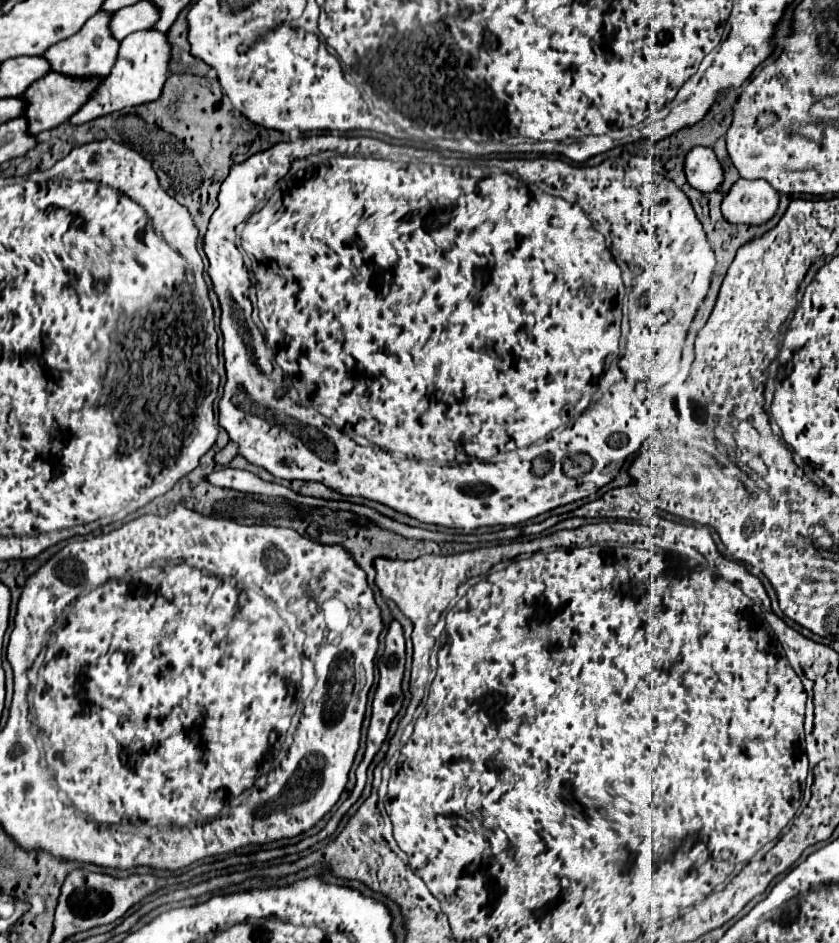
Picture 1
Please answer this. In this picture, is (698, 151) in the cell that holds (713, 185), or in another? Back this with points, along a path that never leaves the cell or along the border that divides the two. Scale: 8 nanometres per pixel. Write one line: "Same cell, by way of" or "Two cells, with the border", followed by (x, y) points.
Same cell, by way of (703, 168)

